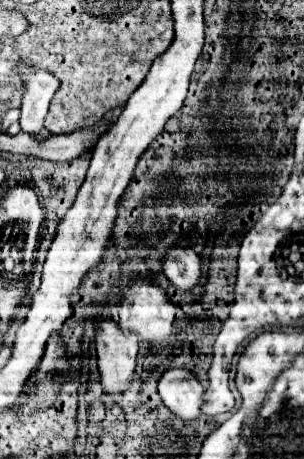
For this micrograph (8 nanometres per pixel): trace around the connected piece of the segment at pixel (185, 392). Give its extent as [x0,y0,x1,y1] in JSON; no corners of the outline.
[159,369,203,421]

